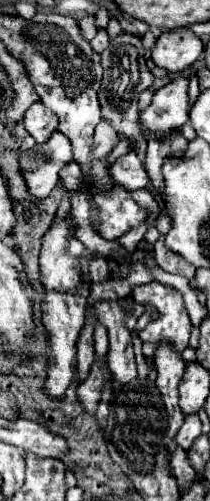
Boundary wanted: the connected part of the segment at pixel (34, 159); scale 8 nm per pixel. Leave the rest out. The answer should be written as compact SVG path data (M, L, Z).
M53 132L45 144L35 144L31 150L19 154L19 168L27 184L27 192L35 200L43 200L55 188L59 170L73 158L73 148L67 136Z

